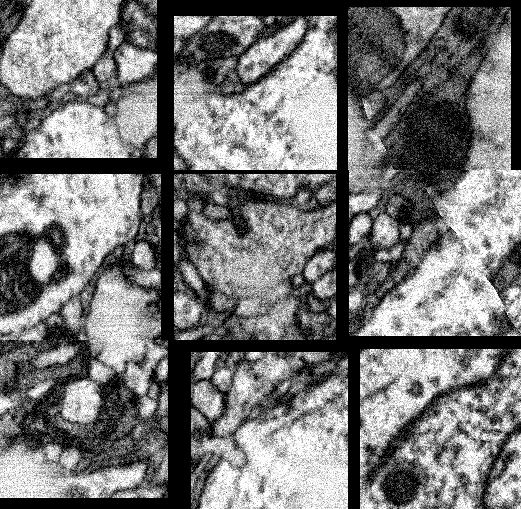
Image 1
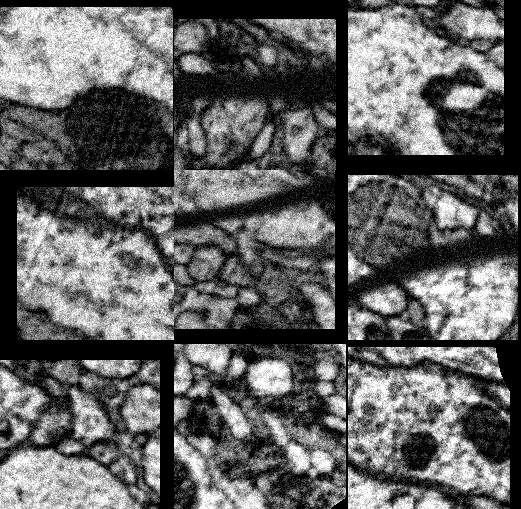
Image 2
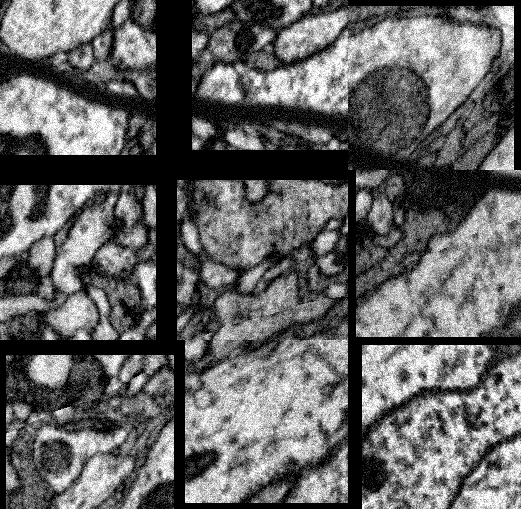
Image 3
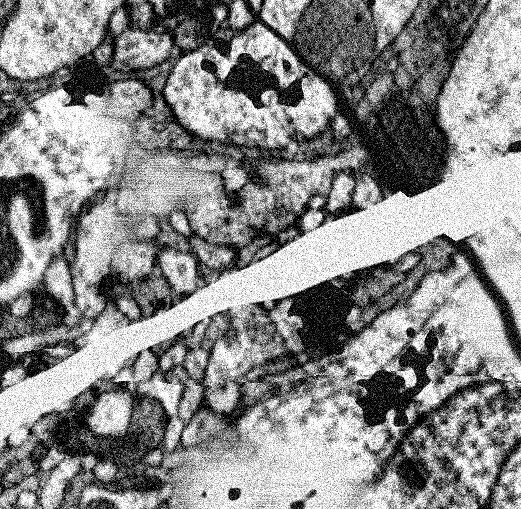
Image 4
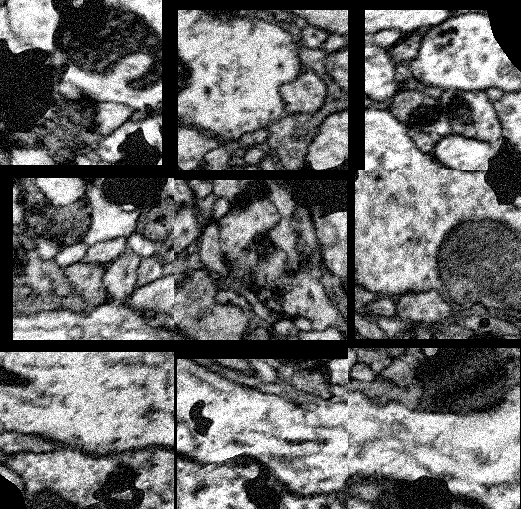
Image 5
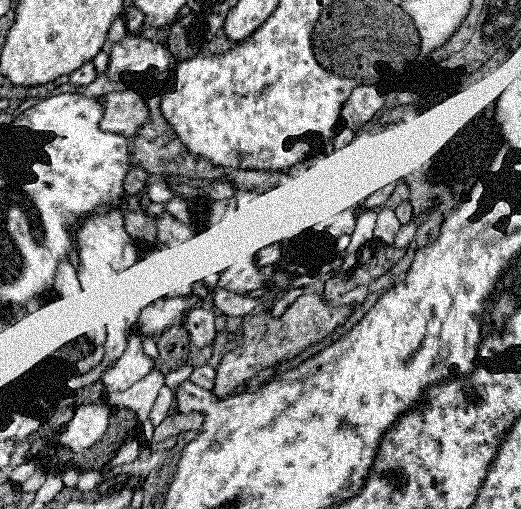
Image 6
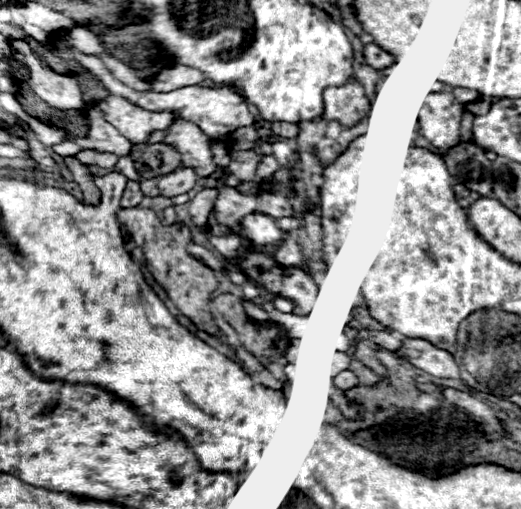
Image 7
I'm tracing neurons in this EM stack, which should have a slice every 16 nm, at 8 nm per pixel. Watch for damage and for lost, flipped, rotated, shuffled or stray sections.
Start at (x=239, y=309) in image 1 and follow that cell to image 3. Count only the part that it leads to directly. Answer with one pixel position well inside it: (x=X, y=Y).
(x=247, y=281)

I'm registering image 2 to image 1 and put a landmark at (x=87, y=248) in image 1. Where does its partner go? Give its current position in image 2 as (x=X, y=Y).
(x=436, y=55)

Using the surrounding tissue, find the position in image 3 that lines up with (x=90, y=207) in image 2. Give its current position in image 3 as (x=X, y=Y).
(x=519, y=349)

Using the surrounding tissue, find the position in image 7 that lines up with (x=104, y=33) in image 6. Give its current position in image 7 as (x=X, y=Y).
(x=460, y=83)

